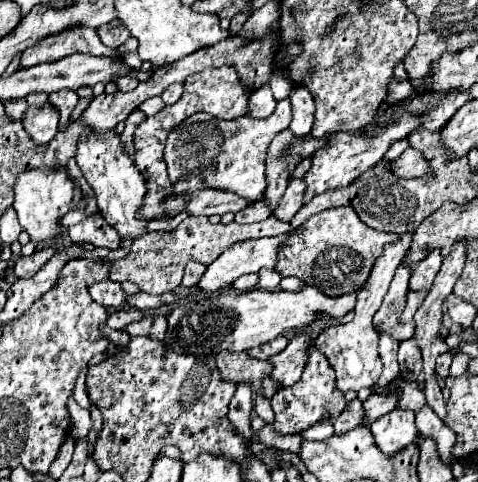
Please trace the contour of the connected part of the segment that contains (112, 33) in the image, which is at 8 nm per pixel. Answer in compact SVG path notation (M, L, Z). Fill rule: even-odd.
M117 19L101 25L97 29L97 33L99 33L99 39L103 41L103 45L107 45L107 47L117 47L131 37L129 31L125 31L125 27L121 27L121 23L117 23Z

